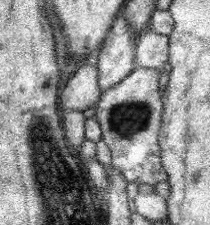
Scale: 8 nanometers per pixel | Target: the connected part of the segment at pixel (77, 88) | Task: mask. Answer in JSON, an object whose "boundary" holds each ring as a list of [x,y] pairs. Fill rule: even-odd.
{"boundary":[[[87,60],[84,63],[77,68],[77,72],[67,80],[67,85],[63,88],[63,94],[58,99],[61,112],[71,109],[84,112],[89,106],[95,106],[101,97],[98,69],[89,66]]]}

